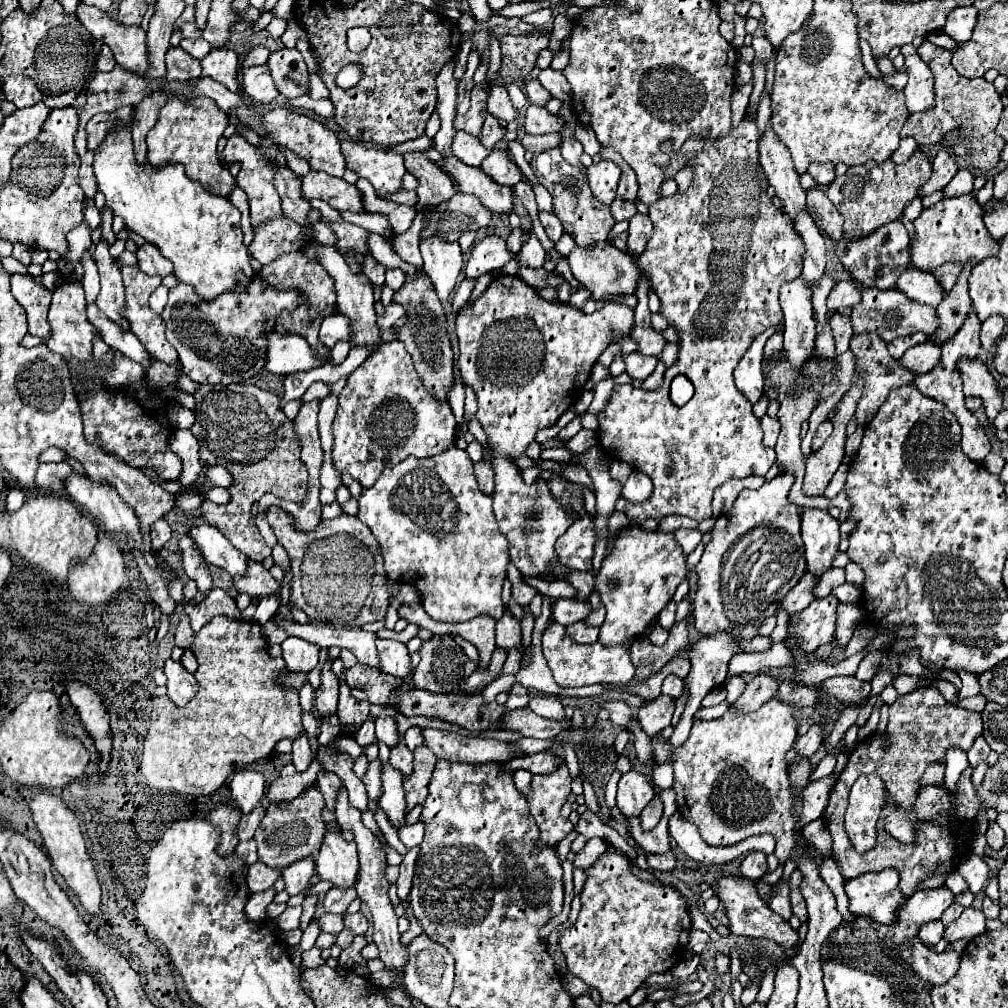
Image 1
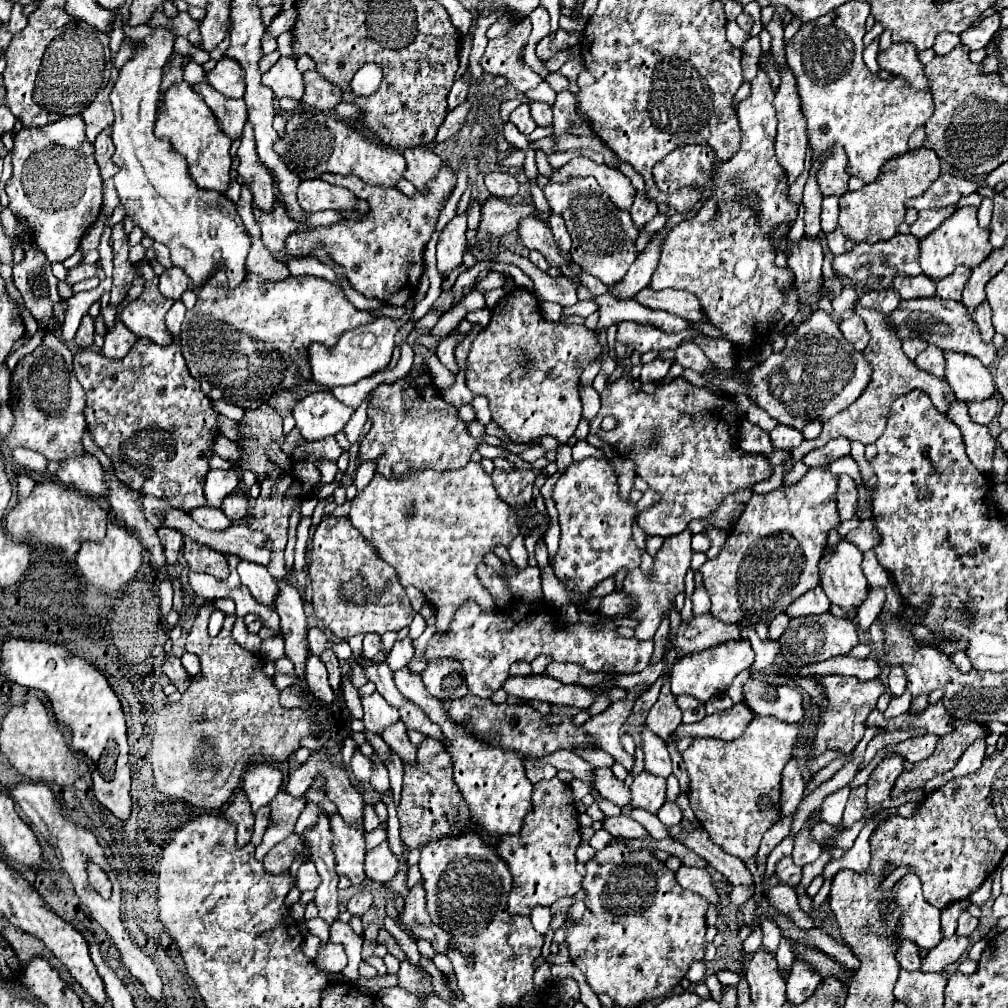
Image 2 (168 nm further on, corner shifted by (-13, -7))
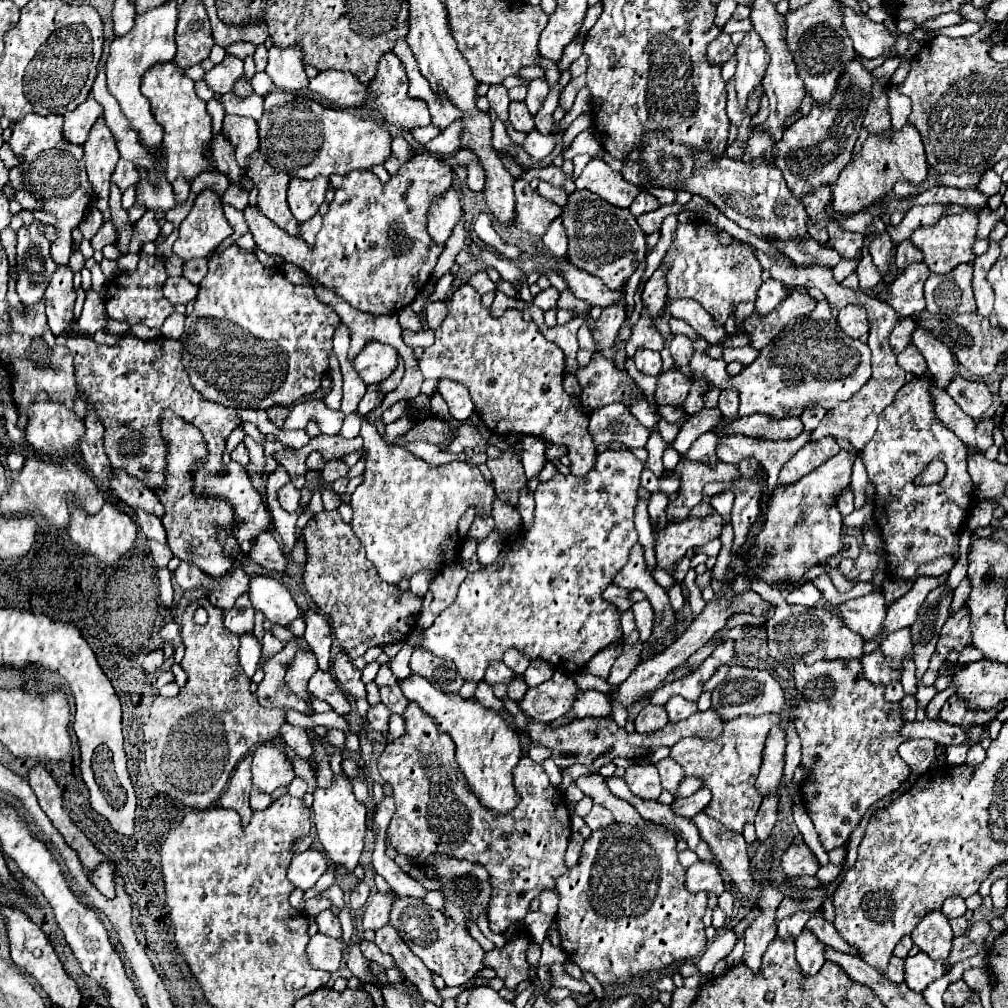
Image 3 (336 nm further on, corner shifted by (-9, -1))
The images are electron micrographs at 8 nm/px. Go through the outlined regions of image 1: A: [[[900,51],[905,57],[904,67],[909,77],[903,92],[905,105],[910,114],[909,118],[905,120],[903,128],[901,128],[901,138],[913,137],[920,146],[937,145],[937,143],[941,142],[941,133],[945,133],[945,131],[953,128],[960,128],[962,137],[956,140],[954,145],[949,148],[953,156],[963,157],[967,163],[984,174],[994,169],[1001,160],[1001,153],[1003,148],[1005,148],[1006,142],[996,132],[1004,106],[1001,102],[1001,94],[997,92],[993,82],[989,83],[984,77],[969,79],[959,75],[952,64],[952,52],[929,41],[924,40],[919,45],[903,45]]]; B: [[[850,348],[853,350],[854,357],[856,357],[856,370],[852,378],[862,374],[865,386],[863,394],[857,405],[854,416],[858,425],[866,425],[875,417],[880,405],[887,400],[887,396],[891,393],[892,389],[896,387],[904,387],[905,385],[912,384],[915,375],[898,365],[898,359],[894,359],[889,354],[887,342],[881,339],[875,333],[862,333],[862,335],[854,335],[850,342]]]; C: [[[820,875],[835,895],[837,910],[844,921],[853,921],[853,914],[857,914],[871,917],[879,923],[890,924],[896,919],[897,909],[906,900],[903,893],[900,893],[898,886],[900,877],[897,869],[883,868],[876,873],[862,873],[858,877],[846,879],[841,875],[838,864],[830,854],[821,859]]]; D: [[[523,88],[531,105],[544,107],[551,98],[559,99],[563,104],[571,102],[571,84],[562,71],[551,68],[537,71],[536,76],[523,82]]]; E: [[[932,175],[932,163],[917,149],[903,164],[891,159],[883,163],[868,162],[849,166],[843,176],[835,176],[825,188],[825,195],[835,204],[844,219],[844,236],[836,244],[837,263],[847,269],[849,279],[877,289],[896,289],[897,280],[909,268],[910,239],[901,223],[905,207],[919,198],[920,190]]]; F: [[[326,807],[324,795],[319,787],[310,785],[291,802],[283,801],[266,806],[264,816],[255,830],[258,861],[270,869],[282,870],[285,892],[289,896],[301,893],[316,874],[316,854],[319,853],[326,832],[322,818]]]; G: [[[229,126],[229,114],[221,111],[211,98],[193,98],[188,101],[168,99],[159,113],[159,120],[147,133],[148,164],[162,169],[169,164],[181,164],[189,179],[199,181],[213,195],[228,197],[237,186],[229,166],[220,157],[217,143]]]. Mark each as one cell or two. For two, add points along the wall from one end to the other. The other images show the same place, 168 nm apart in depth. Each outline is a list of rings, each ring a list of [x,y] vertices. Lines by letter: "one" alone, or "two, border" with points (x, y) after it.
A: two, border (917, 45), (915, 48), (916, 52), (933, 77), (934, 104), (925, 111), (910, 114)
B: one
C: two, border (844, 878), (843, 890), (847, 898), (848, 910), (852, 914)
D: two, border (536, 76), (544, 87), (552, 97)
E: two, border (899, 219), (896, 218), (883, 224), (861, 239), (849, 240), (844, 235)
F: two, border (314, 857), (312, 855), (307, 856), (281, 869)
G: one

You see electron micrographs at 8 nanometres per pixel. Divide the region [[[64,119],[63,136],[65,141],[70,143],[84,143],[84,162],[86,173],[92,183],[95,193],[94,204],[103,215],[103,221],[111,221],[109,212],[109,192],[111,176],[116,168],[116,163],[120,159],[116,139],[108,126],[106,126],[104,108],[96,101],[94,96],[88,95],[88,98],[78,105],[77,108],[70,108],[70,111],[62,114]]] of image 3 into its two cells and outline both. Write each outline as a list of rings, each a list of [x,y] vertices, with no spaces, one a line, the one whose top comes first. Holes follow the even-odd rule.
[[[88,95],[88,98],[82,102],[82,104],[78,105],[77,108],[70,108],[70,111],[62,114],[64,119],[64,127],[63,127],[63,136],[65,141],[70,141],[70,143],[84,143],[88,139],[88,135],[90,134],[90,130],[94,123],[98,118],[103,117],[104,108],[100,103],[96,101],[94,96]]]
[[[100,117],[94,123],[84,142],[84,162],[86,173],[95,193],[94,204],[103,215],[103,221],[111,221],[109,212],[109,192],[111,176],[120,159],[116,139],[105,118]]]

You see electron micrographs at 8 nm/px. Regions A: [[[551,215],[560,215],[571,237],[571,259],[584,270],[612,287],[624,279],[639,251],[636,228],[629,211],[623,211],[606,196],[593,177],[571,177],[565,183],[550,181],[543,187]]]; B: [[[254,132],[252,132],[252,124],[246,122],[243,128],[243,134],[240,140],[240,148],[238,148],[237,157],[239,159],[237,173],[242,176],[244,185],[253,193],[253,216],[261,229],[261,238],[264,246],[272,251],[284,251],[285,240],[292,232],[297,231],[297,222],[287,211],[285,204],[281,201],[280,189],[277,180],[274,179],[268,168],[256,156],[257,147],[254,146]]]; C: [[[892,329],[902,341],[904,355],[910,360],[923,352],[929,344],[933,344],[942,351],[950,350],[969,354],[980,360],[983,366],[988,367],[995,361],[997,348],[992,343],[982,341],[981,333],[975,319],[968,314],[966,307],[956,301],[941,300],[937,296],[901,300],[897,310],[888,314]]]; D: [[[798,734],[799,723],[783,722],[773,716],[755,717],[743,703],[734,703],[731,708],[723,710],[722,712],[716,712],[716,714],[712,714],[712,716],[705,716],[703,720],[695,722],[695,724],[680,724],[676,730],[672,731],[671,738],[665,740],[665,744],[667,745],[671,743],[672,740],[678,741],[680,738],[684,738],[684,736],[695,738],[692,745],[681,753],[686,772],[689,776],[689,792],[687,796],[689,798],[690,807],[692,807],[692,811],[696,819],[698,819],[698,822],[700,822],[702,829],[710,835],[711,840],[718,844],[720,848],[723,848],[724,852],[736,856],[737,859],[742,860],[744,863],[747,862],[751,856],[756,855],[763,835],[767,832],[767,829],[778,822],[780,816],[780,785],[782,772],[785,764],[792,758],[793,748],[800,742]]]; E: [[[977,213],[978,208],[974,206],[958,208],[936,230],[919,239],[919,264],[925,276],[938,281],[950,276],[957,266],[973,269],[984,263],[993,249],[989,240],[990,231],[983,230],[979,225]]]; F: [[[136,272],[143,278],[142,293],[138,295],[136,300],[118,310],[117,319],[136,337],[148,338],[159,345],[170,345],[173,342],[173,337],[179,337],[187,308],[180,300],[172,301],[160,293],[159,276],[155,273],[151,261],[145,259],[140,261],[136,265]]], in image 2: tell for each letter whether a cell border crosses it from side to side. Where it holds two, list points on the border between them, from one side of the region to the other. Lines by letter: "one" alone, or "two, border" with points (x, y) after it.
A: one
B: two, border (273, 178), (272, 192), (274, 201), (271, 209), (266, 211), (254, 206)
C: two, border (902, 341), (908, 336), (918, 336), (929, 343)
D: two, border (754, 716), (738, 737), (728, 741), (708, 736), (695, 739)
E: one
F: two, border (174, 301), (164, 317), (165, 326), (173, 336)

